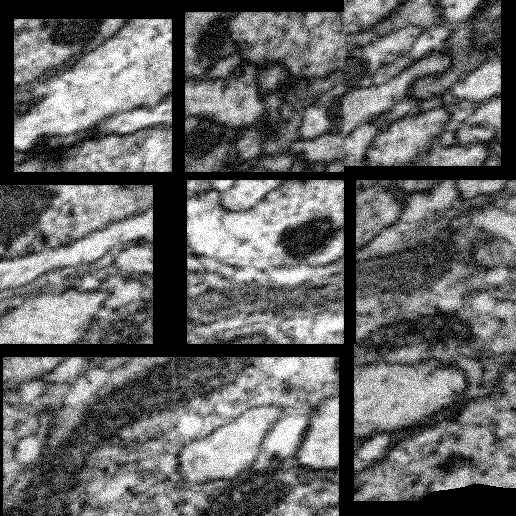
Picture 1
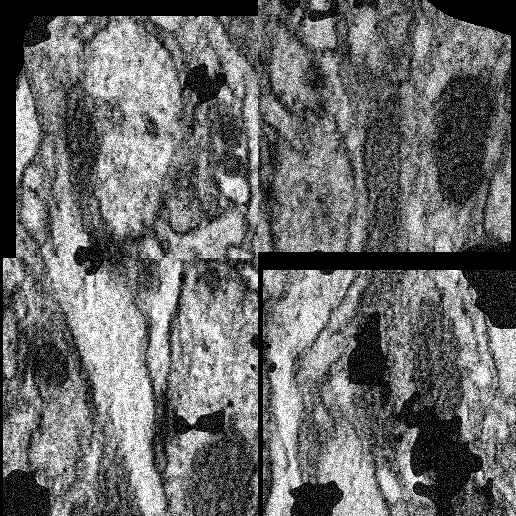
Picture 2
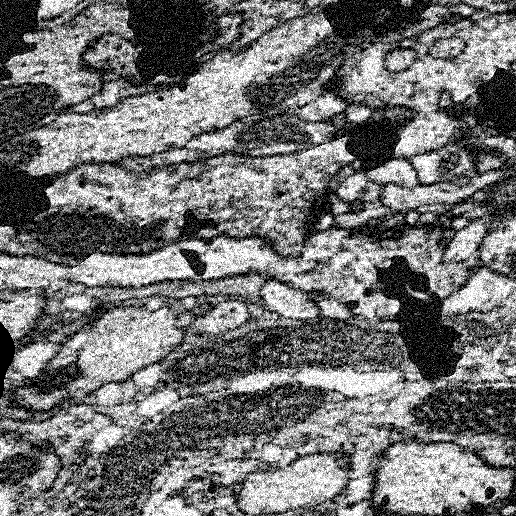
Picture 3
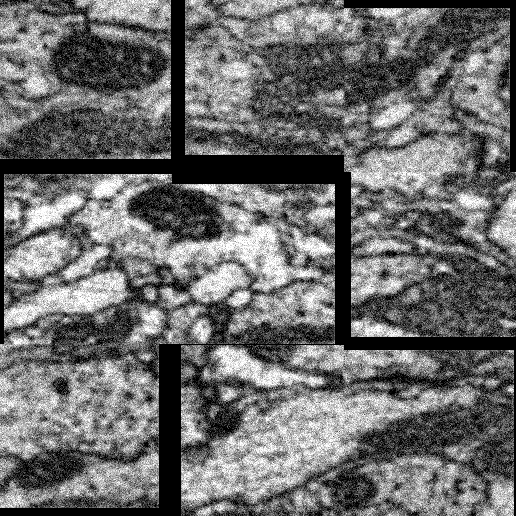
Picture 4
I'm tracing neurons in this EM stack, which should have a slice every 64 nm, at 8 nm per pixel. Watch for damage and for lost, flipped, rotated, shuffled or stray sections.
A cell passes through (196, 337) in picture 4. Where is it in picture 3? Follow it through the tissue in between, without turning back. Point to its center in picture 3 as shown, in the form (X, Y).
(354, 188)

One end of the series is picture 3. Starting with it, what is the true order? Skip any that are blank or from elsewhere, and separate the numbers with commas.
3, 2, 1, 4

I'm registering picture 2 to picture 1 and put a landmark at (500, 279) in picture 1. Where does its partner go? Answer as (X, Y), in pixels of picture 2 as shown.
(422, 34)

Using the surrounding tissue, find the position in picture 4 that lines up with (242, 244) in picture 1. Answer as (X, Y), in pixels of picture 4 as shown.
(239, 231)

